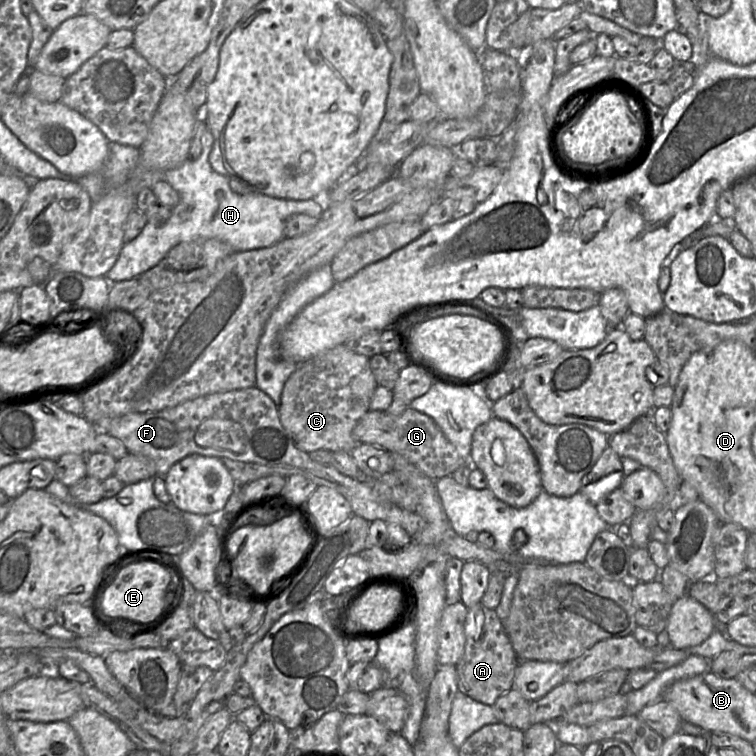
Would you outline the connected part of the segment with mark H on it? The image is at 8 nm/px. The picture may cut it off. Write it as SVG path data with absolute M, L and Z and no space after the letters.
M209 129L202 136L202 152L198 159L188 158L180 166L165 171L165 180L178 192L179 202L162 226L150 222L132 241L125 243L120 255L106 274L113 282L139 277L156 266L174 246L196 239L214 238L227 243L234 252L271 247L285 237L285 221L293 214L307 214L320 218L326 209L325 197L291 200L260 193L238 194L230 187L230 178L213 170L209 155L214 137Z

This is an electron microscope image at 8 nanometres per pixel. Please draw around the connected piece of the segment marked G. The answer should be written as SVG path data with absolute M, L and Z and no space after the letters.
M408 407L400 415L387 411L365 413L353 429L357 443L383 447L393 455L400 455L432 480L452 475L458 468L469 463L428 415Z

